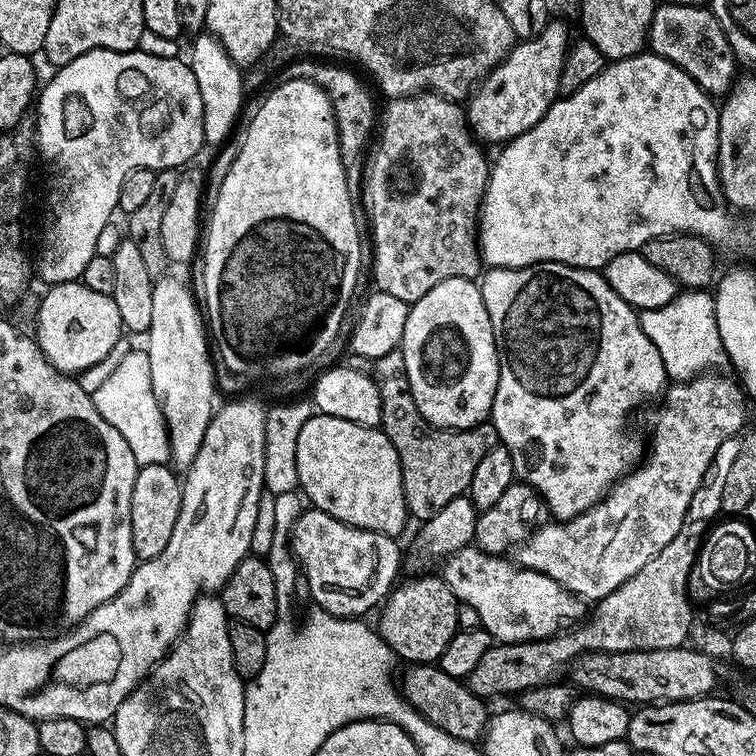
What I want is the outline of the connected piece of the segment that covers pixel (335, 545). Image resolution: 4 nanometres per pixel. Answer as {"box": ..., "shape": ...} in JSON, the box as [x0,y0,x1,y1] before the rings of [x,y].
{"box":[290,507,402,617],"shape":[[[309,507],[298,518],[292,531],[290,543],[292,555],[295,556],[296,563],[300,565],[301,573],[309,583],[311,603],[316,603],[313,605],[319,611],[329,612],[335,616],[367,617],[367,612],[372,607],[375,609],[392,591],[398,580],[396,575],[400,572],[400,564],[402,568],[402,552],[400,556],[400,548],[396,545],[399,543],[393,537],[355,528],[346,522],[338,522],[338,518],[314,507]]]}

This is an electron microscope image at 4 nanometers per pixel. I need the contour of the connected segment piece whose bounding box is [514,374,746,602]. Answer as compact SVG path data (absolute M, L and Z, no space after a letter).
M701 374L691 380L673 383L663 393L664 405L652 428L652 453L649 456L647 453L643 463L613 484L608 495L596 507L578 514L573 520L548 522L541 526L531 540L524 541L515 549L515 563L554 578L554 582L585 602L598 602L618 590L622 582L634 578L634 574L638 574L638 570L642 570L642 566L646 566L646 562L650 562L650 558L654 558L654 554L658 554L658 550L662 550L662 546L666 546L666 542L682 530L690 498L694 498L694 490L698 490L706 470L714 462L718 446L745 427L744 389L735 379L727 380L716 375L720 374Z

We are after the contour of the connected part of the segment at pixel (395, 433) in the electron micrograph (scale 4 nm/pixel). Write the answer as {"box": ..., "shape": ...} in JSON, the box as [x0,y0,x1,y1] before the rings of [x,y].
{"box":[366,350,500,522],"shape":[[[399,350],[371,361],[366,371],[375,380],[382,398],[380,428],[386,438],[390,438],[394,450],[398,450],[408,515],[416,522],[434,518],[442,506],[447,506],[449,502],[454,502],[454,498],[467,493],[478,462],[500,443],[496,428],[491,422],[455,430],[429,424],[414,402],[406,374],[406,362]]]}

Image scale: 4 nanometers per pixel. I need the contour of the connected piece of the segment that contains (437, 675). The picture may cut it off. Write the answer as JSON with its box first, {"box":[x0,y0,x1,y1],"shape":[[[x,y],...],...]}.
{"box":[402,663,490,742],"shape":[[[435,663],[413,664],[405,669],[402,695],[411,708],[426,718],[426,722],[434,722],[434,726],[446,730],[446,734],[454,734],[459,740],[476,742],[483,737],[488,730],[490,711],[484,705],[487,703],[468,689],[467,683],[446,674]]]}

